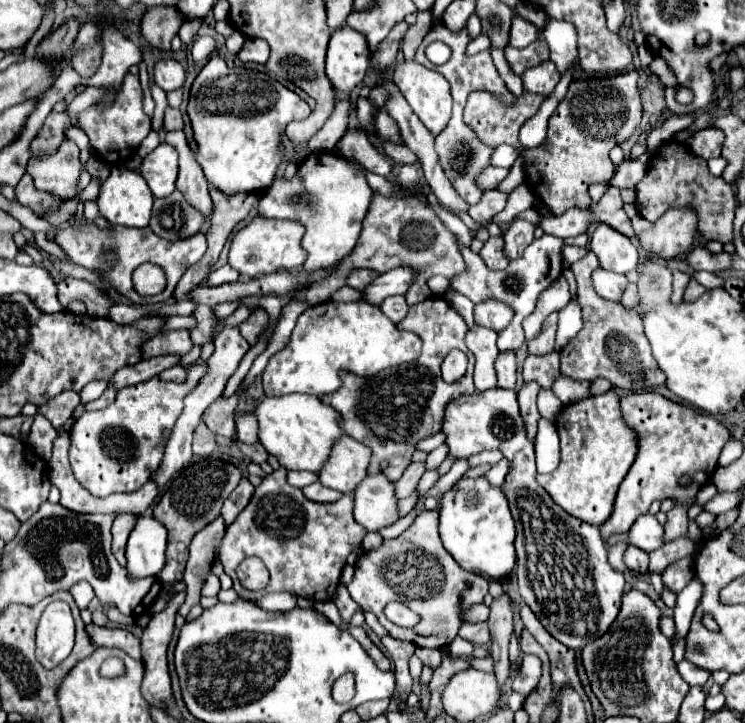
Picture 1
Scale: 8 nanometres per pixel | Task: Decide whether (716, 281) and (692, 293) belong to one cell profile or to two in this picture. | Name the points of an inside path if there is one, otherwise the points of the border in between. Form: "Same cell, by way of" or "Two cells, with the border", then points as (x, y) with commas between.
Two cells, with the border (691, 279), (694, 279), (697, 282), (699, 282), (699, 284), (701, 284), (701, 286), (704, 286), (707, 290)

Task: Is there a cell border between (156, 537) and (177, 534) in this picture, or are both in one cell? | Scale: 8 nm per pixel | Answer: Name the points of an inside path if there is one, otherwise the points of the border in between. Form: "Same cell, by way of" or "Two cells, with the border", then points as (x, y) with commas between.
Two cells, with the border (153, 516), (167, 530), (167, 548), (165, 551), (165, 564), (162, 570), (160, 570), (160, 573), (157, 575), (157, 577)

